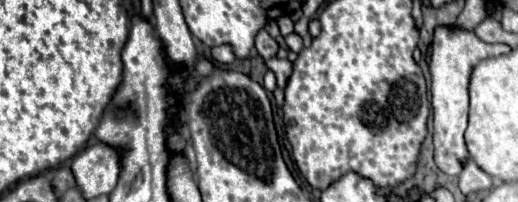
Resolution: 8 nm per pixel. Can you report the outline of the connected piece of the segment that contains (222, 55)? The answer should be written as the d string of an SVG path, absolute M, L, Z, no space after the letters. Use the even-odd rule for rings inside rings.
M216 46L216 48L212 48L212 58L218 64L230 64L230 62L236 60L234 54L232 54L232 48L228 48L228 46Z

